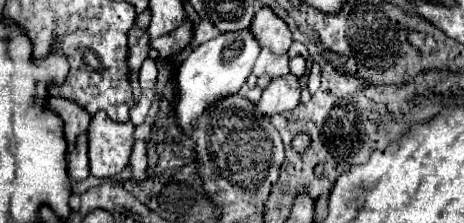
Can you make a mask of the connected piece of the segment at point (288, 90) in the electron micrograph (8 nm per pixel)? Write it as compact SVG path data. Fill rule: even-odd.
M294 74L274 78L256 102L256 110L264 116L272 116L284 110L292 110L300 102L300 82Z

